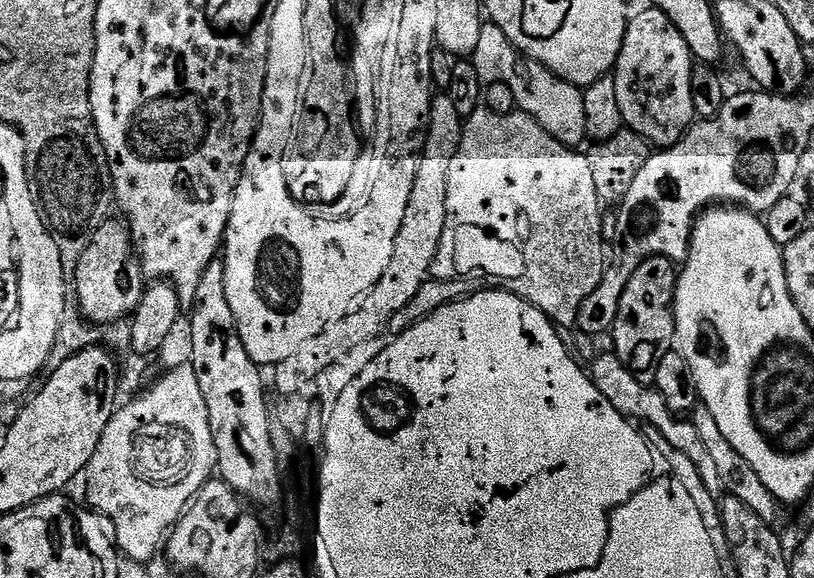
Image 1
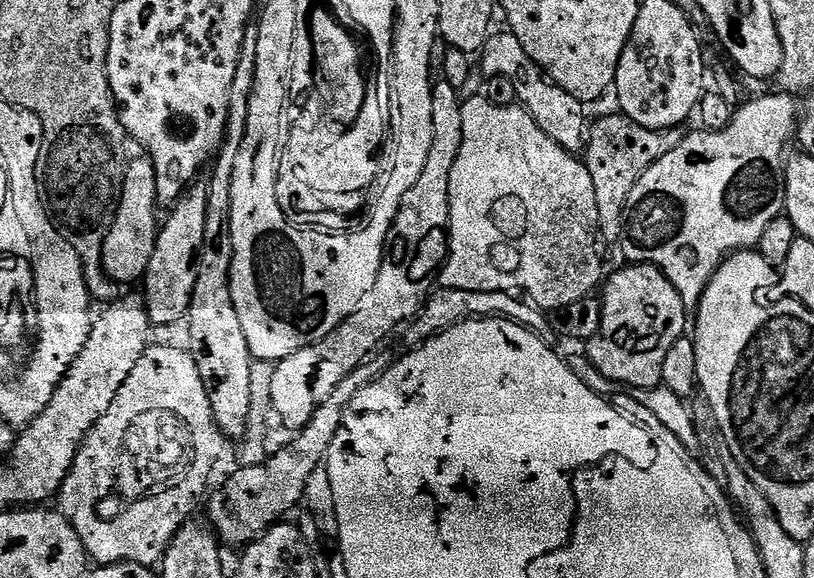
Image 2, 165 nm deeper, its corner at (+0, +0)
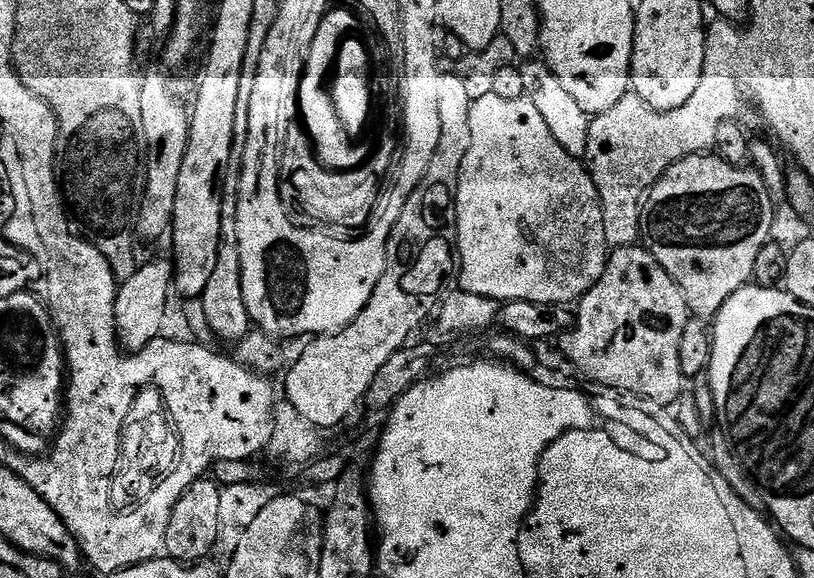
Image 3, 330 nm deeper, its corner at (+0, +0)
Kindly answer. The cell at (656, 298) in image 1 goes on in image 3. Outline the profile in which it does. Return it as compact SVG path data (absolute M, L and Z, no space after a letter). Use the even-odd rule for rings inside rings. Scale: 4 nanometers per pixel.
M629 246L627 248L615 249L609 255L608 265L602 274L602 278L598 278L595 286L585 296L580 297L578 307L580 309L575 309L572 327L559 337L558 348L573 363L581 377L584 375L586 379L593 380L596 384L601 384L604 390L611 390L629 396L640 396L643 400L652 400L661 406L675 405L680 397L685 395L686 388L684 388L684 384L686 384L686 378L682 374L682 366L678 362L678 350L682 350L682 330L686 330L690 319L688 300L682 294L680 287L674 282L674 278L670 278L670 274L666 274L666 270L662 270L660 263L649 254L647 248L643 246Z

